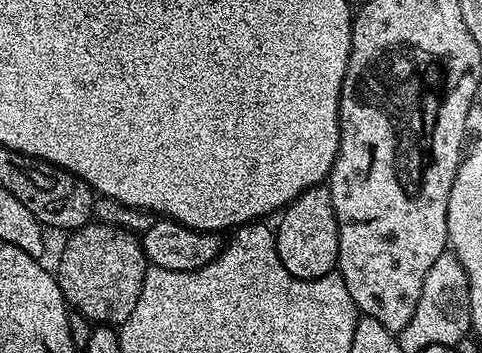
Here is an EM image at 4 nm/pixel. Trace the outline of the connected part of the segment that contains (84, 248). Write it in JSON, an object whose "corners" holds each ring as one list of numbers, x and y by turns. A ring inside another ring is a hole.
{"corners":[[91,221,81,230,73,230,67,235,68,243,54,265,56,283,62,292,65,302,71,309,82,312,93,324,103,324,113,328,119,327,134,312,138,296,142,296,142,284,150,268,148,257,144,254,143,241,129,230,114,228,110,224]]}

